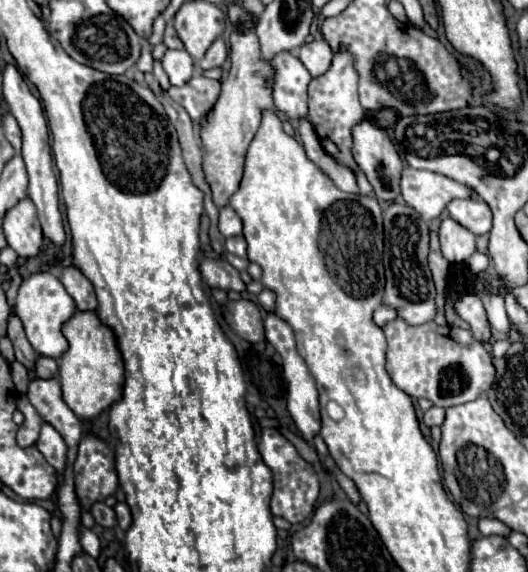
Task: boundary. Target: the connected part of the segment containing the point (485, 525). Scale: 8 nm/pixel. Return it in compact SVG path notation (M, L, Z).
M480 519L478 527L482 535L502 535L502 537L510 535L510 529L498 519Z

